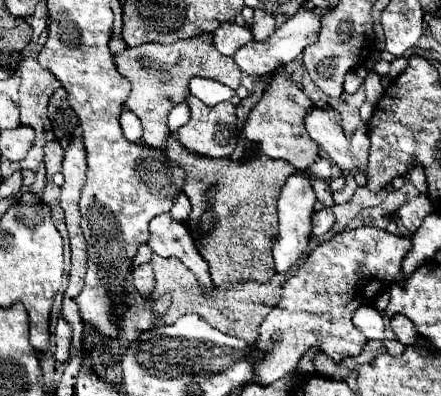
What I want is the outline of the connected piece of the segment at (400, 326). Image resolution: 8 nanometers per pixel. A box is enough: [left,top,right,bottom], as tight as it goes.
[391,315,419,345]

